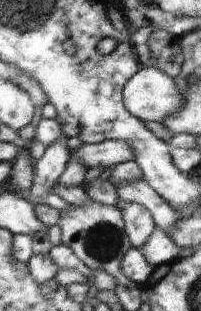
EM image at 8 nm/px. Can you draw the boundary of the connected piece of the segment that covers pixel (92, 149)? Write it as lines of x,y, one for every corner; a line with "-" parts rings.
102,140
97,144
83,144
72,152
72,158
86,167
104,167
108,169
112,165
125,161
135,161
136,155
130,149
128,143
114,140

